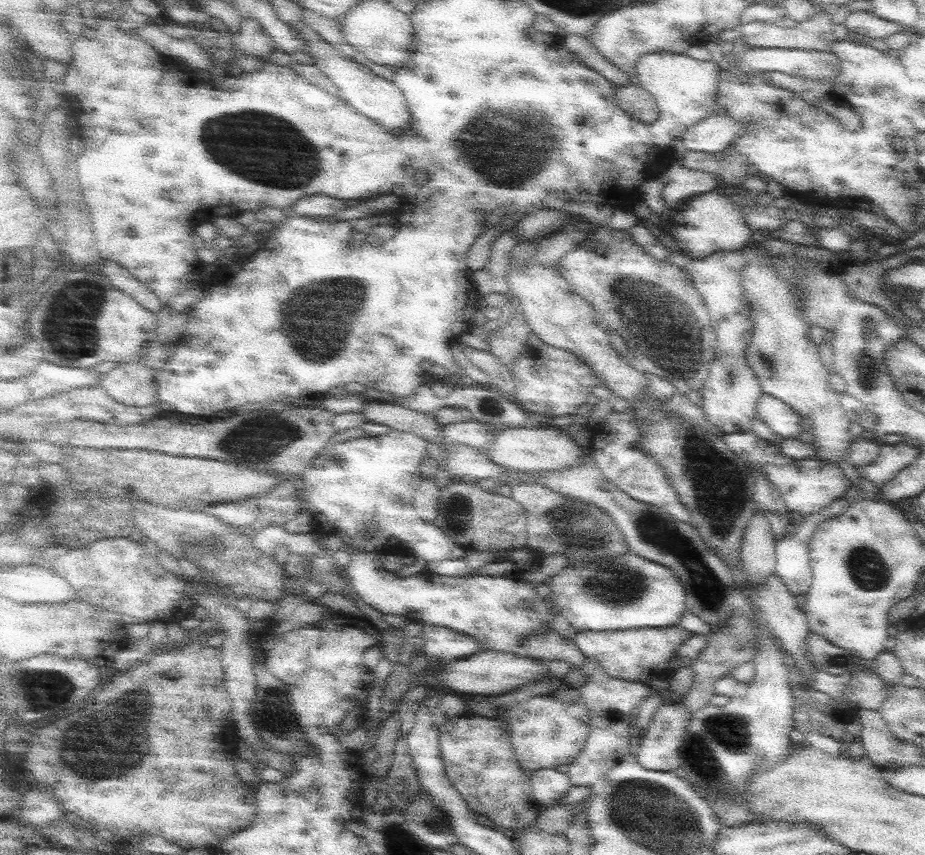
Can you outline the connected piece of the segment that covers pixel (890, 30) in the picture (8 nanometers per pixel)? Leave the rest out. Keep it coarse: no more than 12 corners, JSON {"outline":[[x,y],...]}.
{"outline":[[852,11],[844,24],[850,35],[884,40],[902,30],[872,11]]}

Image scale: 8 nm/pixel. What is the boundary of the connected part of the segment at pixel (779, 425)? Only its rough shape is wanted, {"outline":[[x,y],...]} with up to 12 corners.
{"outline":[[763,393],[757,414],[783,439],[798,439],[802,417]]}

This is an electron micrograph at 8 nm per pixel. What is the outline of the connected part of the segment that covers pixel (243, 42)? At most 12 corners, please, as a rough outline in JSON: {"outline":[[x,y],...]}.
{"outline":[[254,18],[241,22],[232,42],[240,54],[266,58],[276,51]]}

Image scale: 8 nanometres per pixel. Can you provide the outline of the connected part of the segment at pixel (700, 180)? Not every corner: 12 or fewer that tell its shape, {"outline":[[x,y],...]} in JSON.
{"outline":[[670,162],[664,200],[680,200],[715,190],[717,175]]}

